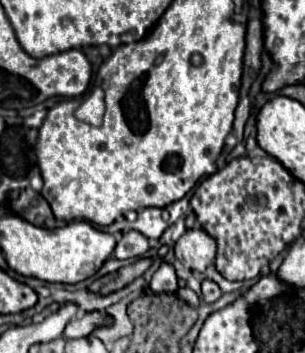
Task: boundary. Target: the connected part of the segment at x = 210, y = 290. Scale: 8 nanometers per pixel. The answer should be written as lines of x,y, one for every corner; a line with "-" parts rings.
210,279
202,281
202,297
206,303
214,303
220,295
222,295
222,291
214,281
210,281

